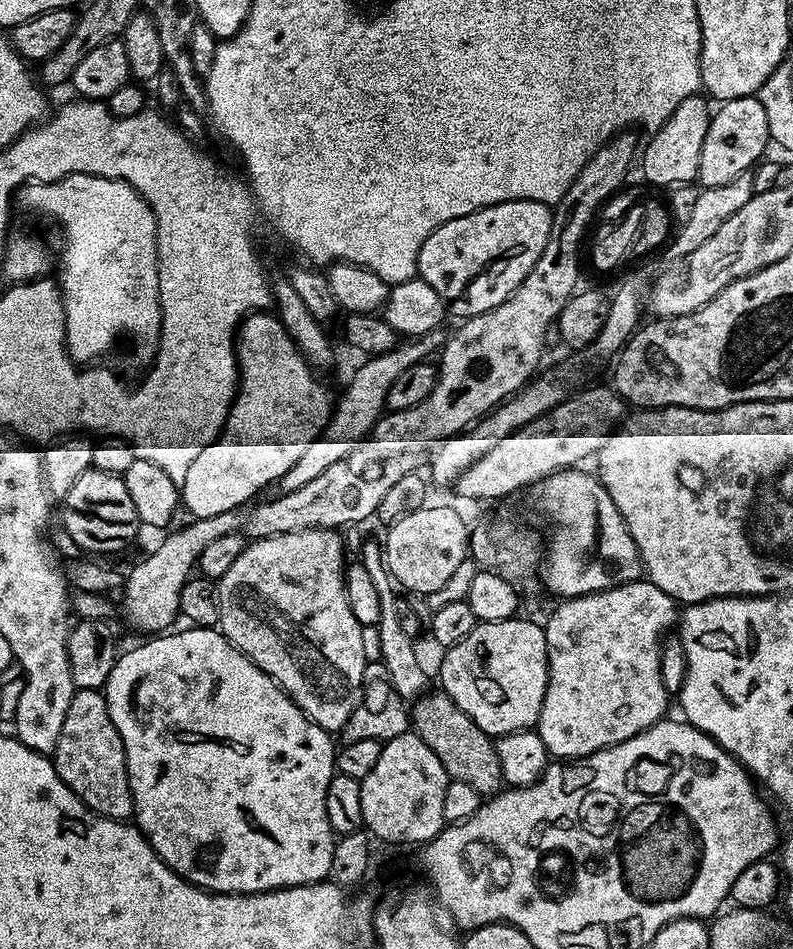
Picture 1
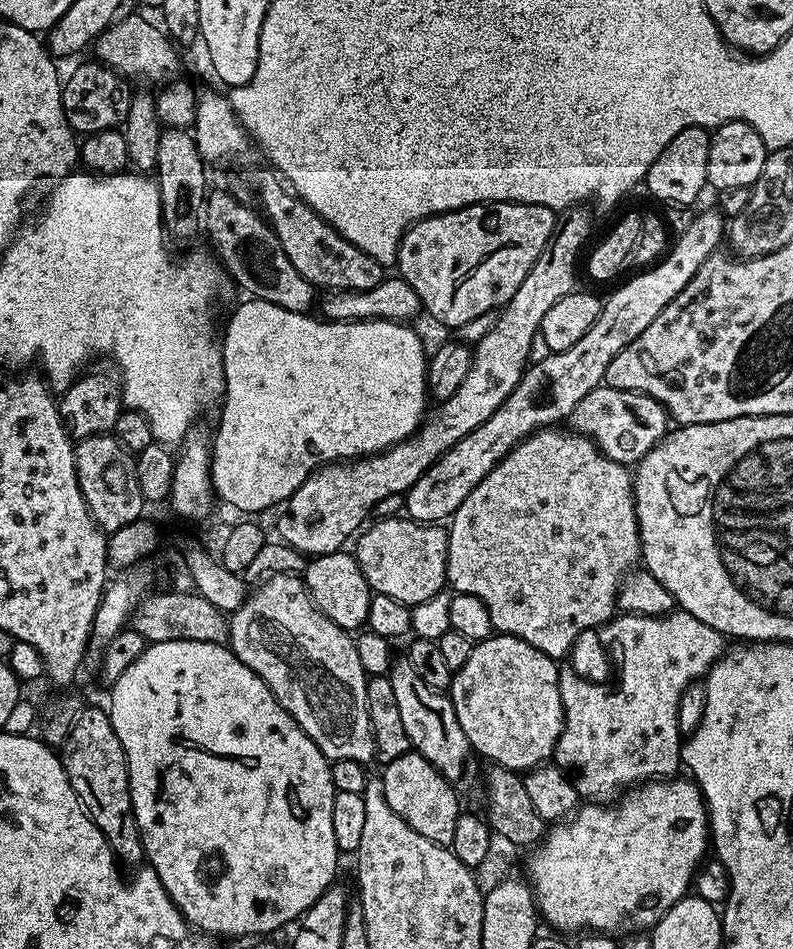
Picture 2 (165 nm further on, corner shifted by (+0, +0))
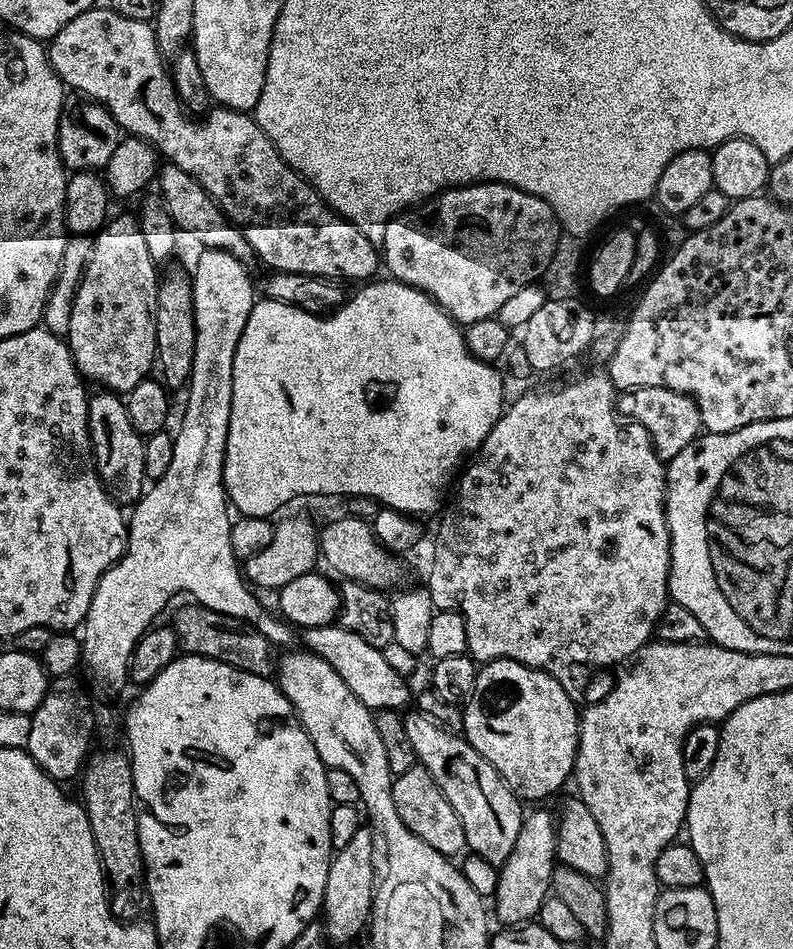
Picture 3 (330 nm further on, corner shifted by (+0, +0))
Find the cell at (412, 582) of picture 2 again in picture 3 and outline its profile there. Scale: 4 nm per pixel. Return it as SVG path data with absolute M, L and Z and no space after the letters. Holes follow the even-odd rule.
M341 515L341 520L332 520L318 532L318 552L324 560L344 580L353 580L366 587L388 590L404 576L404 568L400 565L401 557L393 554L376 539L372 533L372 525L367 520L359 520L353 516Z

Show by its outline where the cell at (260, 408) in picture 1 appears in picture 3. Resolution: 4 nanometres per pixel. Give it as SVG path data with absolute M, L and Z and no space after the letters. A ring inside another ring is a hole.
M373 279L357 287L360 289L353 296L351 293L350 298L345 299L331 314L303 312L301 308L267 298L257 299L252 305L250 318L246 318L246 330L242 338L238 338L238 350L234 350L234 394L224 455L224 490L231 507L235 511L237 508L241 517L275 517L279 508L286 507L299 496L369 496L380 501L383 507L390 508L393 512L405 512L413 518L425 518L424 516L436 511L439 513L449 495L450 485L457 479L469 457L482 446L494 422L498 422L500 413L506 407L504 380L495 372L497 369L493 365L470 354L461 325L425 292L419 292L408 284L401 284L399 280L380 279Z

